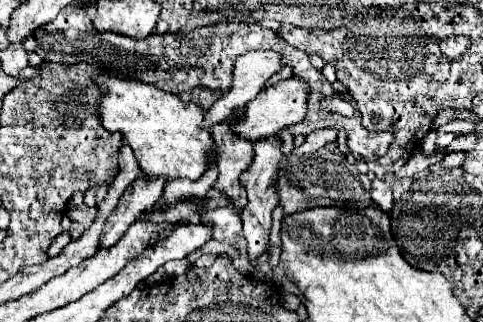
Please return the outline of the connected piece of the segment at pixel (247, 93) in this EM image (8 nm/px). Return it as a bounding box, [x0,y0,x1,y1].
[203,51,281,129]

